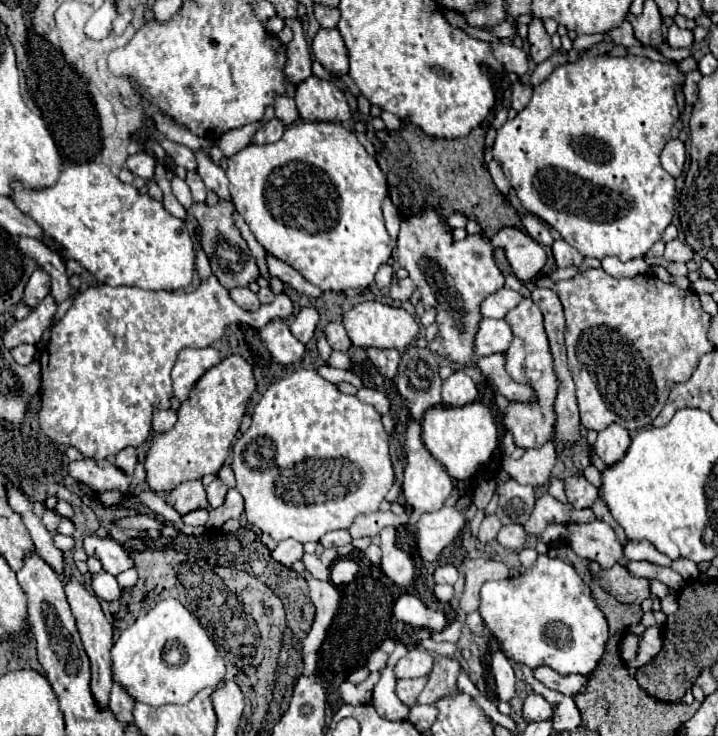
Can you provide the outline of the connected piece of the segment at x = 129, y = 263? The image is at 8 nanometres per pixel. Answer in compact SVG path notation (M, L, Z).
M102 162L66 164L58 182L44 190L28 190L22 184L12 184L14 204L34 218L48 238L62 244L62 258L78 260L98 282L108 286L138 286L144 290L180 290L192 282L194 274L194 242L180 218L168 214L162 202L140 194L132 184L120 182Z

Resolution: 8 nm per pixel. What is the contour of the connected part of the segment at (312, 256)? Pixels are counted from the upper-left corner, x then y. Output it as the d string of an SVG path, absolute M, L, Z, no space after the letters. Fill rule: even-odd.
M298 120L274 144L246 146L228 158L226 176L236 210L268 254L298 270L320 290L362 290L374 282L378 268L392 256L394 242L384 228L382 200L388 196L386 176L358 138L336 122Z

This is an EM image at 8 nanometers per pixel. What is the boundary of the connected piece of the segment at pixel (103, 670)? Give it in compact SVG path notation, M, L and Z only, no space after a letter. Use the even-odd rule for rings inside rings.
M72 574L66 576L64 580L64 592L66 592L66 598L68 598L68 604L70 604L70 610L74 614L74 620L76 620L76 628L80 632L80 638L82 638L82 644L84 644L84 650L90 658L90 664L92 664L92 694L96 698L96 702L106 708L108 706L108 696L110 696L110 686L112 686L112 670L110 670L110 648L112 648L112 626L108 624L100 604L98 604L98 598L94 594L90 594L82 582L78 582Z

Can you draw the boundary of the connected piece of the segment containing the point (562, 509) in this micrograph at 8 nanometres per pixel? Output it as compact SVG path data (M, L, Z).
M542 494L542 498L536 502L530 520L524 524L524 530L532 536L540 536L548 524L584 524L592 522L596 516L590 508L576 510L570 504L562 504L550 494Z

